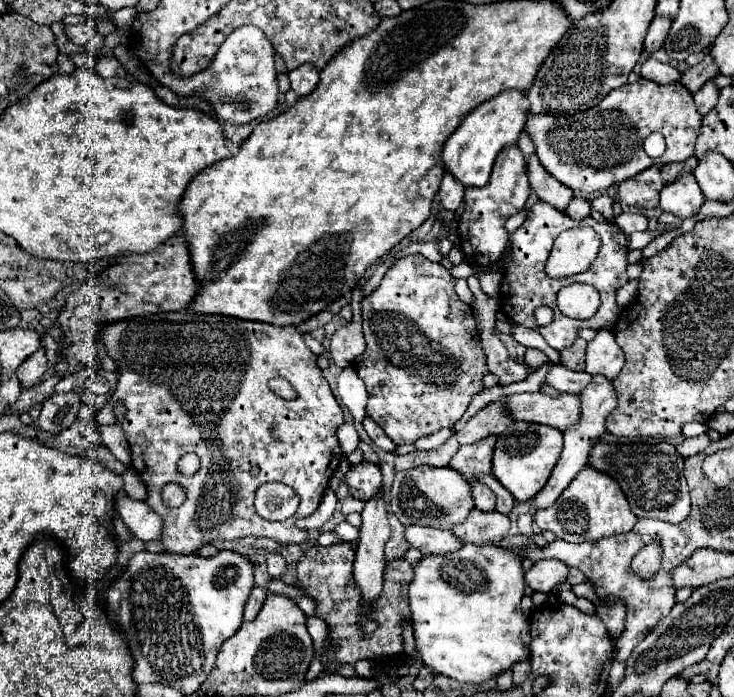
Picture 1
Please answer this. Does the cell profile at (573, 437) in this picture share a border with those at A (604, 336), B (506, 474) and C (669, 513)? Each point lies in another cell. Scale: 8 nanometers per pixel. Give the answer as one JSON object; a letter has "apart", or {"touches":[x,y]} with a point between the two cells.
{"A":{"touches":[603,376]},"B":{"touches":[554,466]},"C":{"touches":[589,450]}}

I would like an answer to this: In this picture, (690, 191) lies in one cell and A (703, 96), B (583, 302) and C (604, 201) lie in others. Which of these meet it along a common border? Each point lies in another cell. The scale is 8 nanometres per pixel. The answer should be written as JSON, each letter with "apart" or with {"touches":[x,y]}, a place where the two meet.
{"A":"apart","B":"apart","C":"apart"}

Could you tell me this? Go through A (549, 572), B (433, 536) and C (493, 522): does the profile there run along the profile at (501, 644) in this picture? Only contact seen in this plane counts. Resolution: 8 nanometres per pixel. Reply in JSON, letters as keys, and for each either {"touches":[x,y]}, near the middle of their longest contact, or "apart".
{"A":{"touches":[525,581]},"B":{"touches":[445,553]},"C":{"touches":[484,542]}}

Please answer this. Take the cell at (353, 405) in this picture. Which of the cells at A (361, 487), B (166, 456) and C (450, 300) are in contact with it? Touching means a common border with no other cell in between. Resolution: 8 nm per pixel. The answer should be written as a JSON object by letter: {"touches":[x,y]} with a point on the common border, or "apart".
{"A":"apart","B":{"touches":[341,404]},"C":{"touches":[364,385]}}

